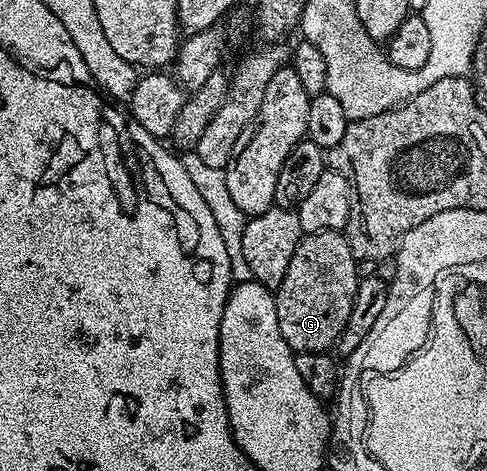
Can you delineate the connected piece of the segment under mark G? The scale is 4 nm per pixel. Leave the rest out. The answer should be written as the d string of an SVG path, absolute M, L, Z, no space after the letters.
M311 232L303 235L302 241L296 246L296 254L292 254L292 262L288 262L288 274L284 274L284 282L274 292L274 301L276 302L276 318L280 322L280 334L288 342L288 346L297 354L300 352L330 352L335 347L348 322L348 314L352 314L352 302L356 298L359 278L356 274L356 264L352 250L348 246L345 235L342 232Z

